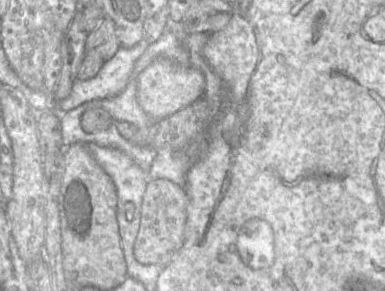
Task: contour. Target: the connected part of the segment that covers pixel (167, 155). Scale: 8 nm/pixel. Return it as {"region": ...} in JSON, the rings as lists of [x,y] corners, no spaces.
{"region":[[[170,148],[159,149],[148,173],[150,179],[166,179],[184,186],[186,174],[196,159],[183,151]]]}

